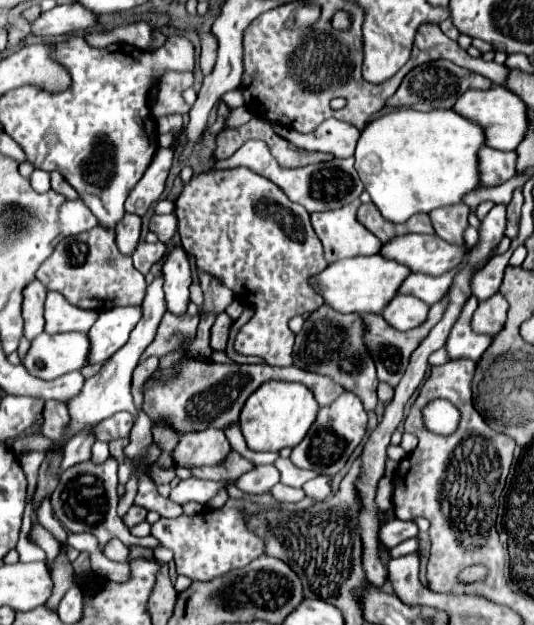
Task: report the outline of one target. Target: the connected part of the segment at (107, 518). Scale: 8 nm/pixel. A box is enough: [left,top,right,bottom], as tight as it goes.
[50,457,162,549]

